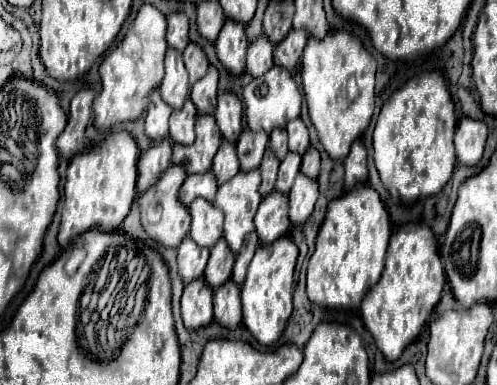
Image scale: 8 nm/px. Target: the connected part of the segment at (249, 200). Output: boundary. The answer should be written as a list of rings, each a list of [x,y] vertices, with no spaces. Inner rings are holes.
[[[259,171],[237,173],[231,181],[223,183],[215,197],[215,207],[225,215],[225,241],[229,249],[237,255],[245,241],[245,235],[255,229],[253,217],[261,203],[259,195]]]

